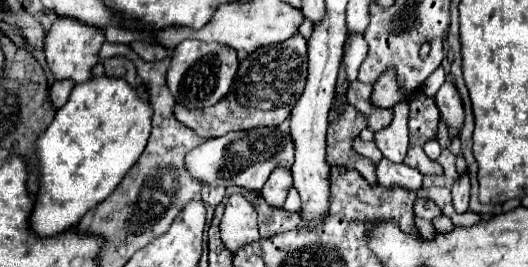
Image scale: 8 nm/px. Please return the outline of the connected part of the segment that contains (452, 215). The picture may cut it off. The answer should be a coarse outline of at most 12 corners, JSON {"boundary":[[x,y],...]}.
{"boundary":[[440,206],[456,226],[470,227],[481,221],[472,210],[456,214],[452,206]]}

